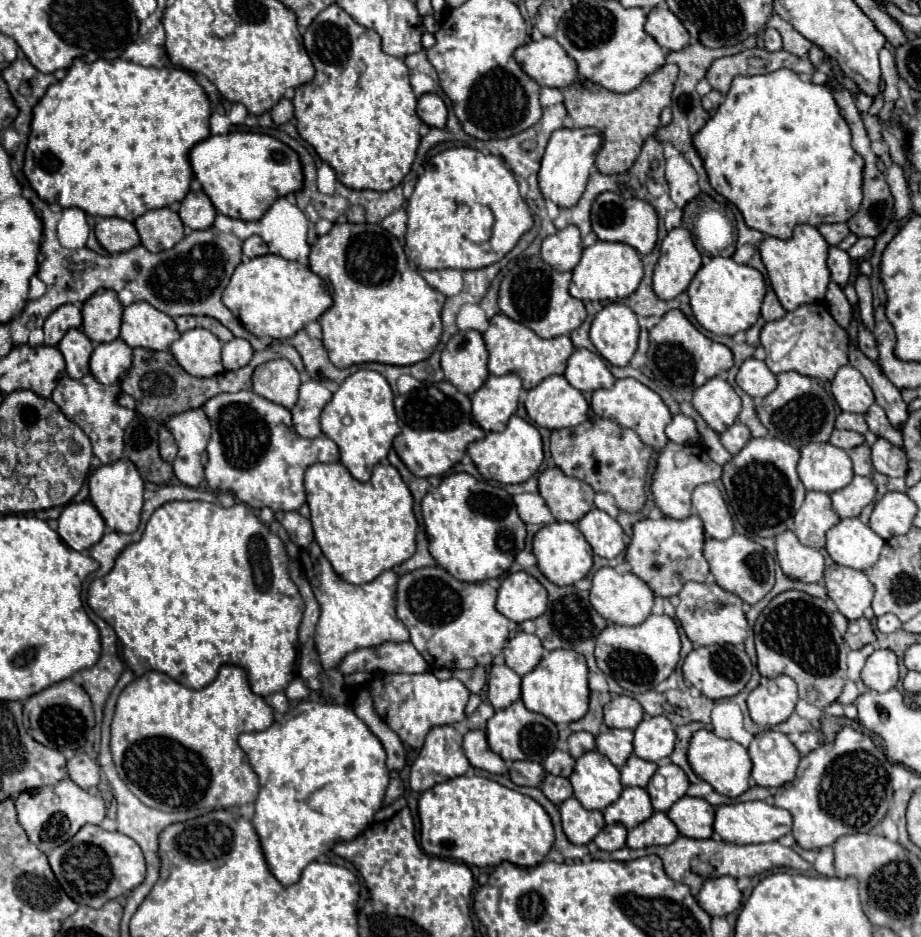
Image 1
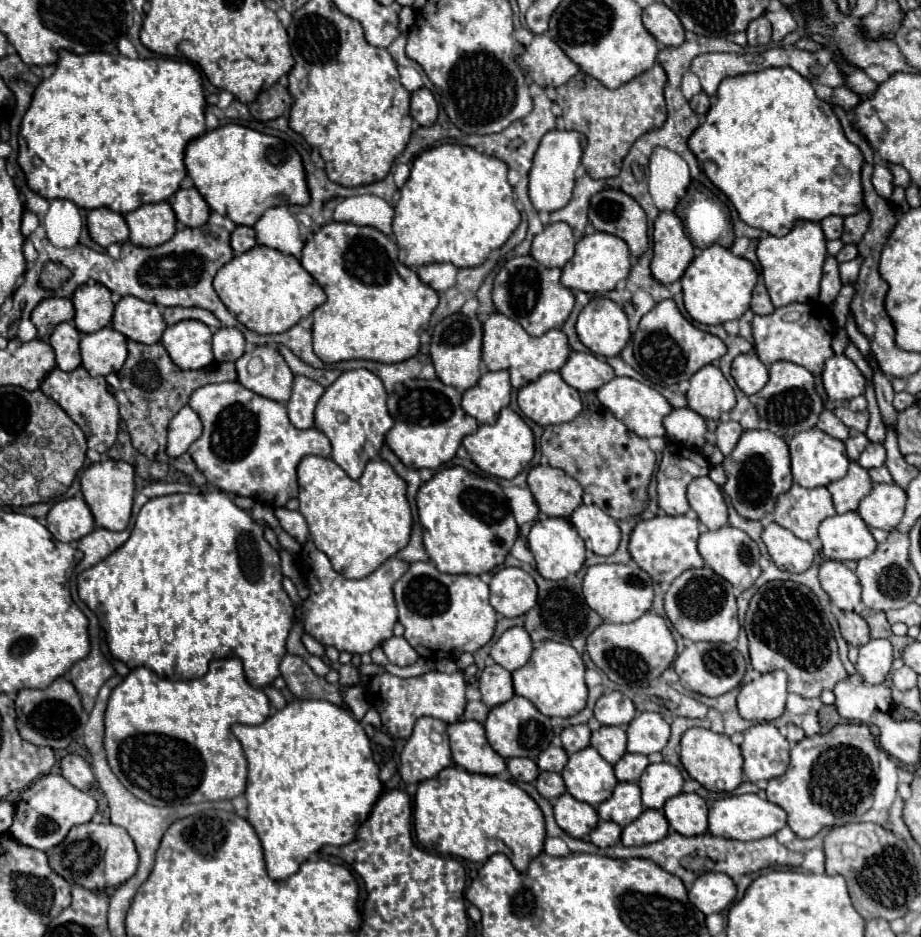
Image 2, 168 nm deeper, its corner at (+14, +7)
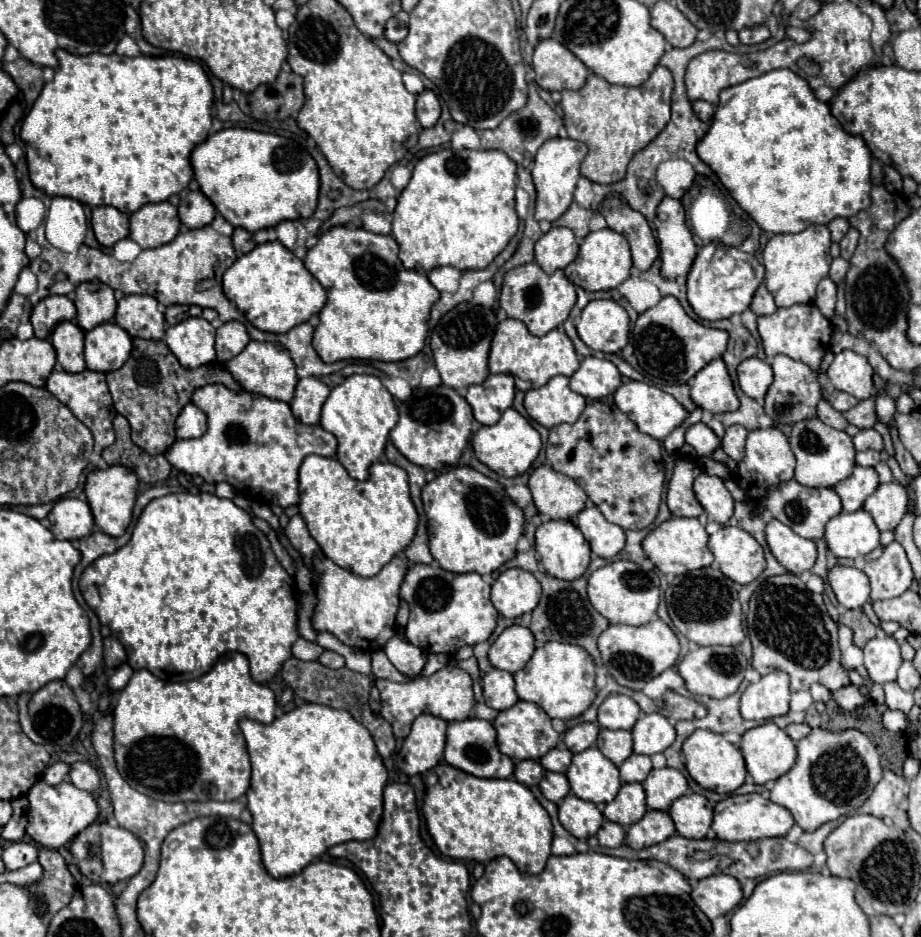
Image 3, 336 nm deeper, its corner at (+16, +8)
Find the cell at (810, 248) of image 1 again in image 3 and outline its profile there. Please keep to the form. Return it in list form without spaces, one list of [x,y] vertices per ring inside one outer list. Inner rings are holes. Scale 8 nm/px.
[[[808,226],[798,234],[776,234],[762,250],[762,264],[766,268],[764,284],[772,292],[776,306],[810,304],[816,298],[818,282],[828,274],[830,256],[830,232],[826,226]]]

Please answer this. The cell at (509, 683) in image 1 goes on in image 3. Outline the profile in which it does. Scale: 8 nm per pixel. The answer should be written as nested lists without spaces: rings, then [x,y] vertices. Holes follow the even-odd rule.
[[[492,668],[482,678],[482,688],[484,688],[486,704],[494,710],[506,710],[518,702],[518,696],[514,692],[514,678],[510,672]]]

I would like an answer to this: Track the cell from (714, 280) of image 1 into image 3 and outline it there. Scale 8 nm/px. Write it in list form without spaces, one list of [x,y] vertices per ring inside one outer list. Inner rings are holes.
[[[710,242],[700,248],[690,272],[688,272],[688,302],[692,310],[702,320],[722,320],[732,314],[742,314],[756,292],[756,288],[764,280],[764,266],[750,254],[726,246],[722,242]]]

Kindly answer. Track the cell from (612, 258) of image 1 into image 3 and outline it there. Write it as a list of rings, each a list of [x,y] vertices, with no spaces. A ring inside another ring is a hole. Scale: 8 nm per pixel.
[[[604,228],[598,232],[590,232],[582,240],[578,258],[564,268],[564,274],[572,284],[584,288],[586,292],[598,292],[598,290],[612,290],[618,284],[622,284],[630,276],[630,268],[632,268],[632,258],[626,238],[614,230]]]

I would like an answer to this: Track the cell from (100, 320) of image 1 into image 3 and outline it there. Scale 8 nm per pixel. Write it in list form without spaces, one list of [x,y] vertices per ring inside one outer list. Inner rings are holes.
[[[98,280],[84,282],[76,288],[74,296],[76,304],[76,324],[82,330],[92,330],[98,324],[110,322],[116,312],[116,300],[114,290]]]

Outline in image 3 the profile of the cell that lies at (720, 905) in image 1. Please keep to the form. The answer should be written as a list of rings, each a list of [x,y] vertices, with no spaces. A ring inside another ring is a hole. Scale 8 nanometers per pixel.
[[[728,874],[708,876],[700,880],[698,886],[692,890],[692,900],[710,920],[714,920],[718,916],[728,914],[740,904],[740,882]]]

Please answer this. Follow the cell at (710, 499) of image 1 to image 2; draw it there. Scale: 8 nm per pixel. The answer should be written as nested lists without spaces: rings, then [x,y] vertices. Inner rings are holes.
[[[696,477],[688,485],[688,501],[698,513],[700,523],[704,523],[708,529],[728,525],[728,505],[722,487],[718,487],[710,477]]]

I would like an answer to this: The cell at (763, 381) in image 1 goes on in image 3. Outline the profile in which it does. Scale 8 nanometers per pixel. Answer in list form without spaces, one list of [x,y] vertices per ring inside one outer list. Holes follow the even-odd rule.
[[[756,356],[744,360],[738,368],[740,388],[750,398],[762,398],[766,394],[768,386],[772,384],[772,378],[774,378],[774,374],[772,374],[770,364],[766,364],[764,360],[760,360]]]

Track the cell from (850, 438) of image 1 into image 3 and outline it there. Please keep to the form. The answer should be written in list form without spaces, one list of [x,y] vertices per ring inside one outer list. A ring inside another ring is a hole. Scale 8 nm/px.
[[[820,400],[820,404],[818,404],[818,418],[836,430],[844,430],[848,426],[846,418],[838,410],[834,410],[826,400]]]

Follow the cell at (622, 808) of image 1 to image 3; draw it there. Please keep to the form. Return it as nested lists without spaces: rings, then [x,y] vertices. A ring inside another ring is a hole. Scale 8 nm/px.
[[[622,784],[616,798],[604,806],[604,818],[622,826],[638,822],[646,814],[646,796],[642,784]]]

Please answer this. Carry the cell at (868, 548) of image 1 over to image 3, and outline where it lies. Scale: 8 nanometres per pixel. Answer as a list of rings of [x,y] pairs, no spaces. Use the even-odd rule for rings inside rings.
[[[866,510],[840,512],[826,524],[824,532],[830,552],[838,558],[864,558],[880,546],[880,532]]]

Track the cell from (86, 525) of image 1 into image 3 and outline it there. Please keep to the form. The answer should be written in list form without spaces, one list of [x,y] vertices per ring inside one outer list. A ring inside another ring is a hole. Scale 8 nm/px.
[[[60,498],[48,514],[50,532],[58,540],[80,540],[94,530],[90,506],[80,498]]]

